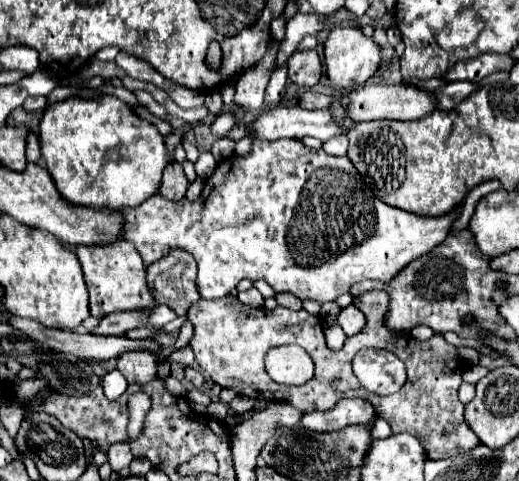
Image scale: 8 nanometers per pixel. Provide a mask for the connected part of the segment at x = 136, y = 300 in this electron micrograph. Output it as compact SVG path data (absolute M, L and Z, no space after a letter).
M127 240L107 242L107 244L83 244L71 248L83 268L87 290L89 290L89 308L95 318L103 318L115 310L133 310L133 308L151 308L155 306L153 296L149 294L145 282L145 266L135 246Z

